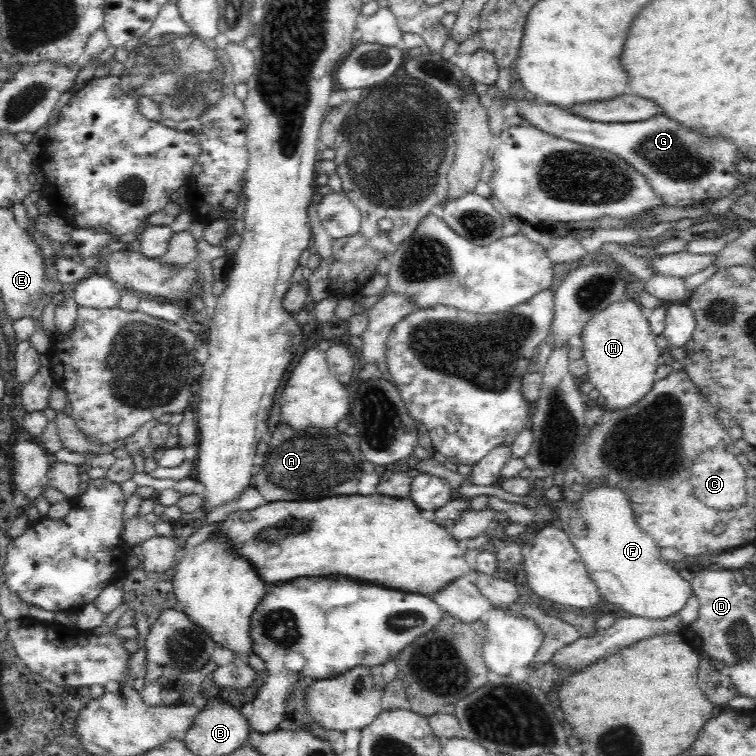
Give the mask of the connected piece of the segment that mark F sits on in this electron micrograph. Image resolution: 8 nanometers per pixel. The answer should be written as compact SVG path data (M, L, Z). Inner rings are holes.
M600 484L584 493L578 501L566 501L562 498L554 502L554 506L558 508L560 529L578 551L590 579L609 608L622 610L621 615L659 620L676 615L684 607L690 592L693 592L690 581L682 579L673 568L673 564L660 556L660 549L654 540L639 528L630 497L621 489Z

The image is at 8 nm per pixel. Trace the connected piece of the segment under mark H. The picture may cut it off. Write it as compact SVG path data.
M628 296L624 301L610 304L608 308L595 313L594 318L582 329L581 340L588 382L604 396L606 410L621 411L642 400L652 387L654 375L660 366L661 353L656 345L655 334L650 330L645 311L634 296Z

